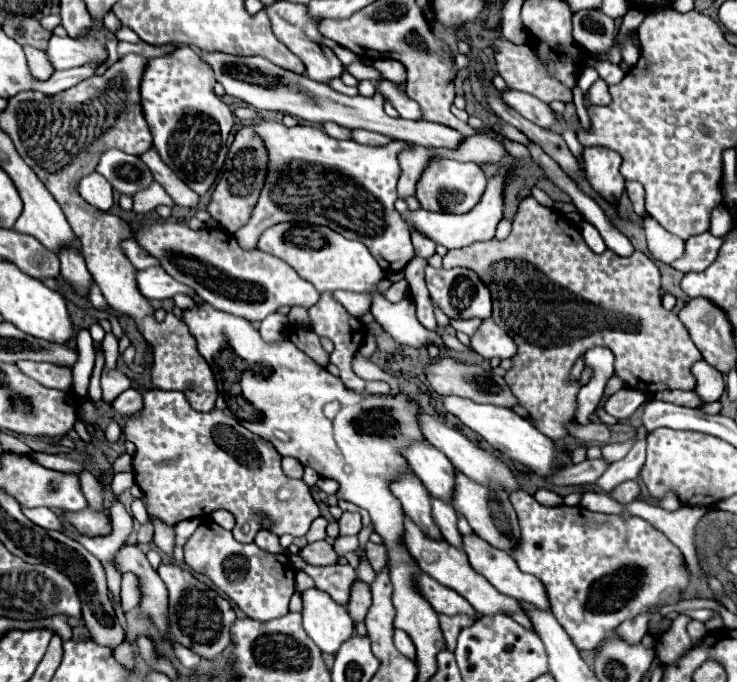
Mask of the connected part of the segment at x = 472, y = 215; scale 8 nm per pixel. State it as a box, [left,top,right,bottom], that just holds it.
[406,166,512,248]

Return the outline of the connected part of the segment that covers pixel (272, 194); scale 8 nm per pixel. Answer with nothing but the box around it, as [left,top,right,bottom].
[234,116,414,270]

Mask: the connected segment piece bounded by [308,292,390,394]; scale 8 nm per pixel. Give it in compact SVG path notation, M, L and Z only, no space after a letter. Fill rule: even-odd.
M322 292L318 304L308 310L308 316L310 316L312 330L316 330L318 336L326 336L334 342L334 352L330 354L330 362L340 368L340 380L344 382L344 386L348 390L354 390L358 394L388 394L388 390L390 390L388 384L384 384L384 382L366 382L366 380L362 380L354 374L352 358L354 358L354 354L358 352L358 348L362 346L362 342L366 338L366 326L358 318L354 320L346 312L346 308L332 296L332 292Z

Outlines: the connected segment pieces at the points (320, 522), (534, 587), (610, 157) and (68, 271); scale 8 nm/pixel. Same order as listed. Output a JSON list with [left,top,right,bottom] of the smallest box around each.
[[306,516,328,542],[462,534,548,610],[584,146,624,208],[58,248,90,294]]

